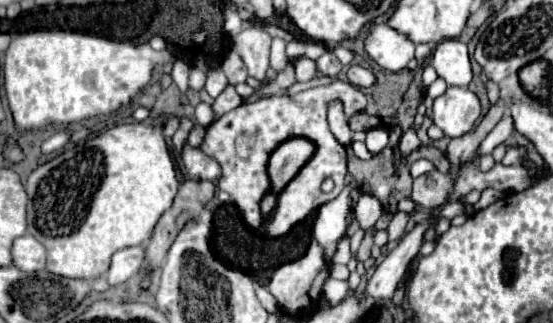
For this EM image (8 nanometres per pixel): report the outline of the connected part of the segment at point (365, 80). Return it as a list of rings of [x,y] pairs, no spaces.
[[[349,66],[347,78],[349,78],[351,84],[355,84],[355,86],[359,86],[359,88],[367,88],[367,86],[371,86],[371,84],[375,82],[373,72],[371,72],[371,70],[365,70],[365,68],[361,68],[361,66]]]

